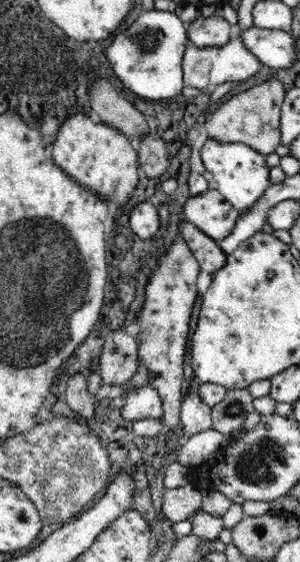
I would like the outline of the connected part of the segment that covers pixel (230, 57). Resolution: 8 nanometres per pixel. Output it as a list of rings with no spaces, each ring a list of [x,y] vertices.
[[[237,32],[231,34],[231,42],[225,46],[211,46],[211,48],[199,48],[193,42],[189,42],[185,56],[183,56],[183,74],[185,74],[185,86],[191,88],[199,88],[205,92],[211,92],[213,88],[217,88],[223,82],[243,82],[249,80],[251,76],[255,76],[259,72],[261,60],[257,56],[253,56],[245,42],[241,40],[241,36]]]

